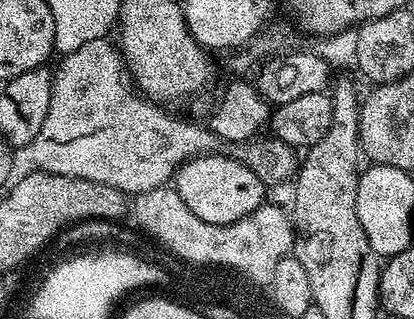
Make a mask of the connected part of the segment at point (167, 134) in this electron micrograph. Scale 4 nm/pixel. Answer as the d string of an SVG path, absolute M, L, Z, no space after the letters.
M108 38L87 41L87 45L79 45L79 49L60 56L61 64L57 71L55 67L52 76L53 88L47 117L43 117L39 133L27 148L36 170L63 177L79 177L83 181L99 181L99 185L111 185L132 197L166 186L189 159L222 154L223 140L207 125L201 124L200 127L185 119L172 119L163 112L166 110L139 94L120 50L109 42Z

